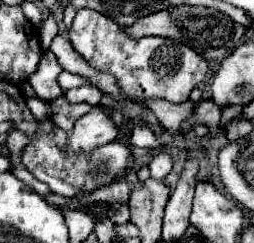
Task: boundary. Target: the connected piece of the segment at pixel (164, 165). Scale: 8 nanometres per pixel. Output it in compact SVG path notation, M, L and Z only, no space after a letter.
M165 151L155 155L151 159L151 163L149 163L149 169L151 169L151 177L153 179L157 179L157 181L165 179L169 175L169 171L171 171L171 155L165 153Z

